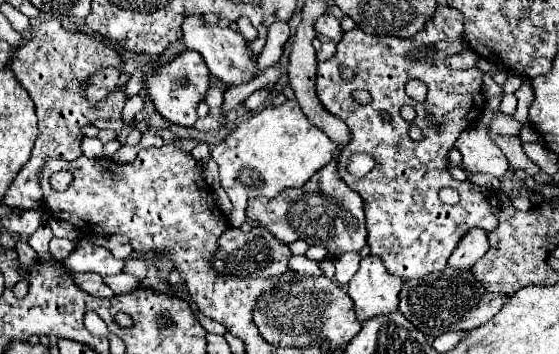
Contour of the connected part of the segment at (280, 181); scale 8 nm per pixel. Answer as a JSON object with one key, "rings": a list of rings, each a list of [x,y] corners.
{"rings":[[[287,100],[281,106],[267,106],[249,120],[241,122],[221,144],[211,150],[211,160],[219,166],[221,186],[233,202],[233,212],[229,214],[231,226],[239,228],[243,224],[249,198],[273,198],[285,188],[305,184],[333,158],[335,146],[337,144],[333,144],[325,132],[309,124],[295,100]]]}

